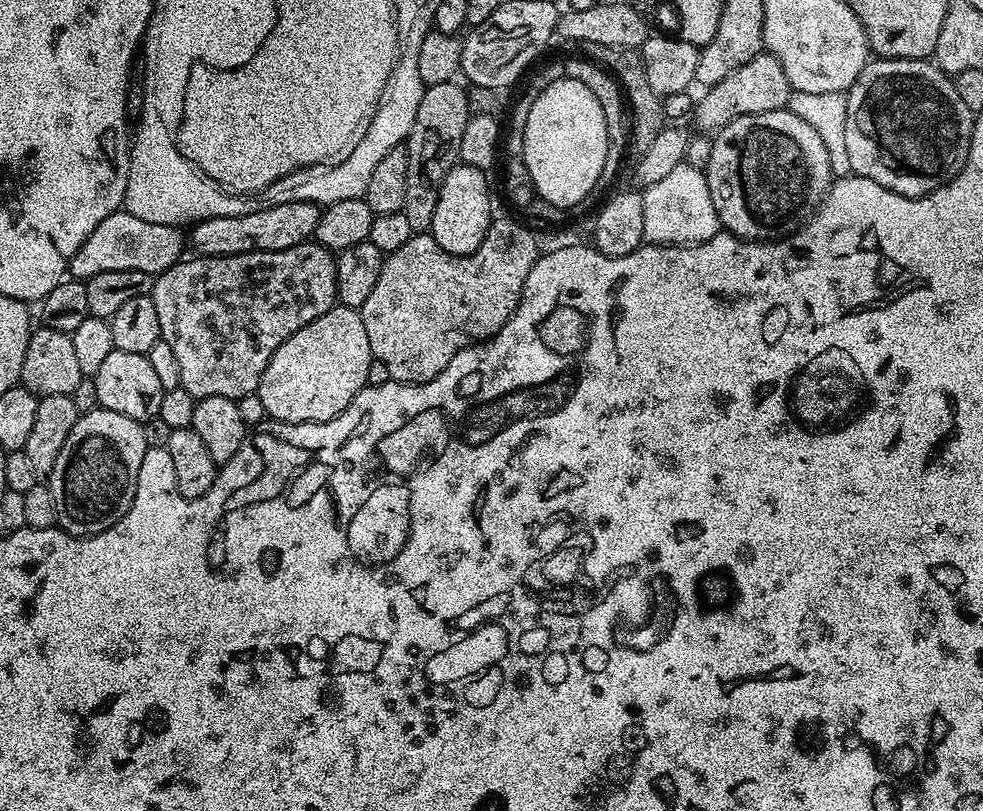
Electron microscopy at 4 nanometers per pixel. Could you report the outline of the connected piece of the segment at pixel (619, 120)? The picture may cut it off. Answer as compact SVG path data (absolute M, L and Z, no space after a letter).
M572 56L569 60L556 60L553 64L548 64L545 68L537 67L531 73L532 81L519 93L519 97L523 98L524 104L520 105L520 116L524 116L524 108L530 108L528 104L534 106L532 96L538 98L538 94L542 90L546 90L546 86L550 86L548 80L554 82L557 78L567 78L582 82L582 86L587 86L594 93L594 98L598 98L598 106L602 106L602 118L606 118L606 134L608 135L608 153L606 154L606 166L602 166L602 174L598 174L598 182L596 183L596 192L602 194L607 193L612 183L616 180L616 175L620 172L620 159L624 156L624 147L630 144L630 124L626 119L626 97L616 79L607 68L601 66L597 61L591 58L583 58Z

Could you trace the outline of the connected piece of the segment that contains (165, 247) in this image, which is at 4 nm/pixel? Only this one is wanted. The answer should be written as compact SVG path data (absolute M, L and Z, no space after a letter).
M126 210L115 212L102 218L102 222L98 222L98 226L94 226L94 234L90 234L90 238L86 238L86 242L82 242L82 246L74 254L70 265L71 275L77 280L87 282L94 274L106 274L106 270L142 270L155 278L170 266L180 263L185 255L186 236L185 233L183 236L180 232L183 231L174 224L142 222L142 218L134 218L134 214L130 214Z

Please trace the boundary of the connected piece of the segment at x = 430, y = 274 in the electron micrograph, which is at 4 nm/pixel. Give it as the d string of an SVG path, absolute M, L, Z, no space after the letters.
M509 218L493 220L486 230L486 238L482 238L482 246L469 256L455 256L442 250L431 234L412 235L406 246L385 255L374 291L358 310L362 326L366 326L366 338L370 338L372 359L385 364L392 379L401 384L430 382L446 370L454 354L487 340L516 313L526 274L530 274L537 255L535 231Z

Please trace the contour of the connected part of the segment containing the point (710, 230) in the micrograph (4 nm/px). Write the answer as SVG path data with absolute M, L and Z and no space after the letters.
M690 163L674 166L659 182L647 185L642 192L647 243L691 246L704 243L721 231L720 219L711 201L707 173Z

